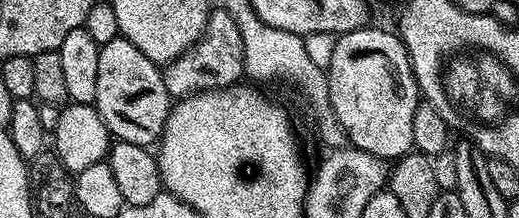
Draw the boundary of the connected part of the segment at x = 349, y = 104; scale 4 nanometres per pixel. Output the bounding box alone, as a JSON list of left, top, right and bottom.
[327,24,419,160]

